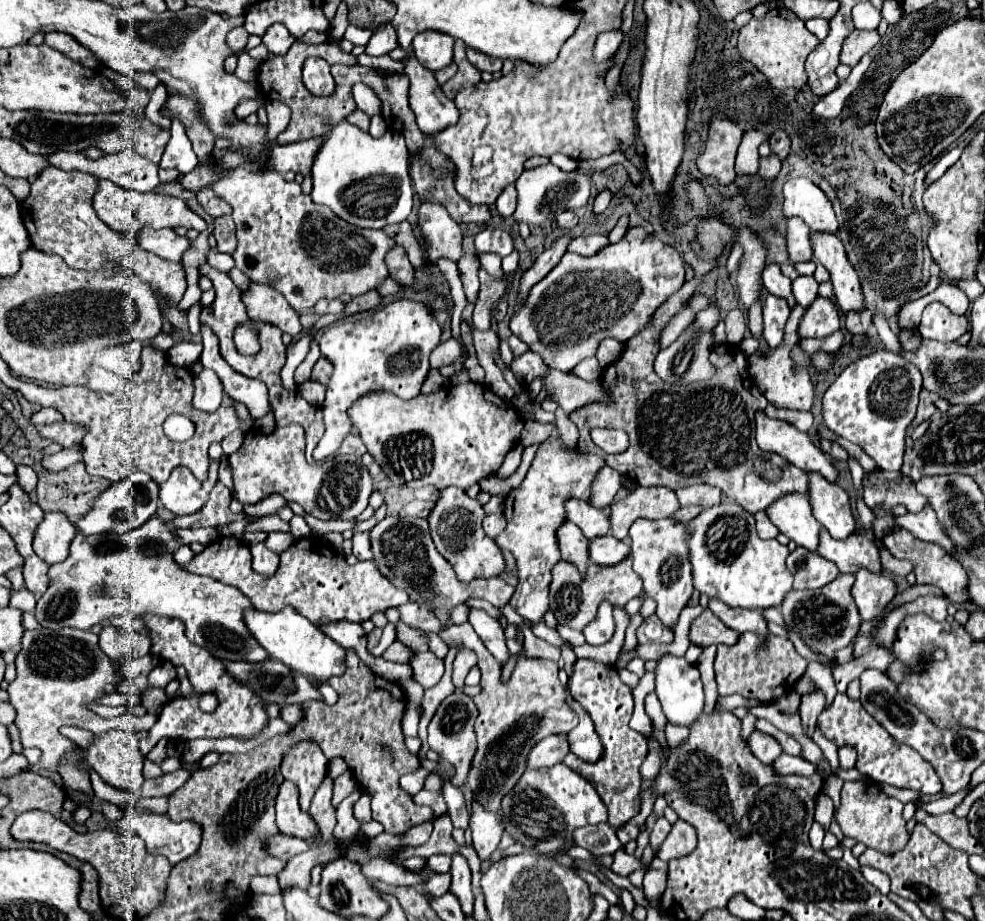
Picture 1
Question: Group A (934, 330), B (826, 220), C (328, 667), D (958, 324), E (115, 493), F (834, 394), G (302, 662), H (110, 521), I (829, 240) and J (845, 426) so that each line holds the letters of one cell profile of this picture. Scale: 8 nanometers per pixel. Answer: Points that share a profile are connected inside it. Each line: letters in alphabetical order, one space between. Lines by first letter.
A D
B
C G
E H
F J
I

